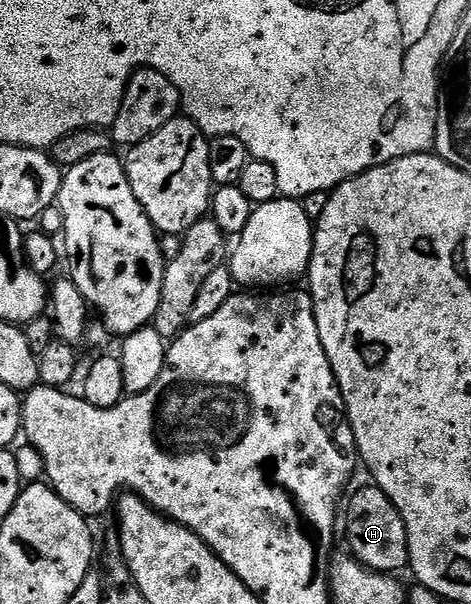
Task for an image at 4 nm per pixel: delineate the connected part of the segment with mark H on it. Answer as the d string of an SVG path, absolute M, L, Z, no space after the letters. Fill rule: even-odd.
M375 485L360 487L352 495L348 503L348 512L342 515L342 535L348 538L351 558L363 564L368 570L381 573L394 573L408 567L410 545L406 533L406 521L402 521L402 513Z

